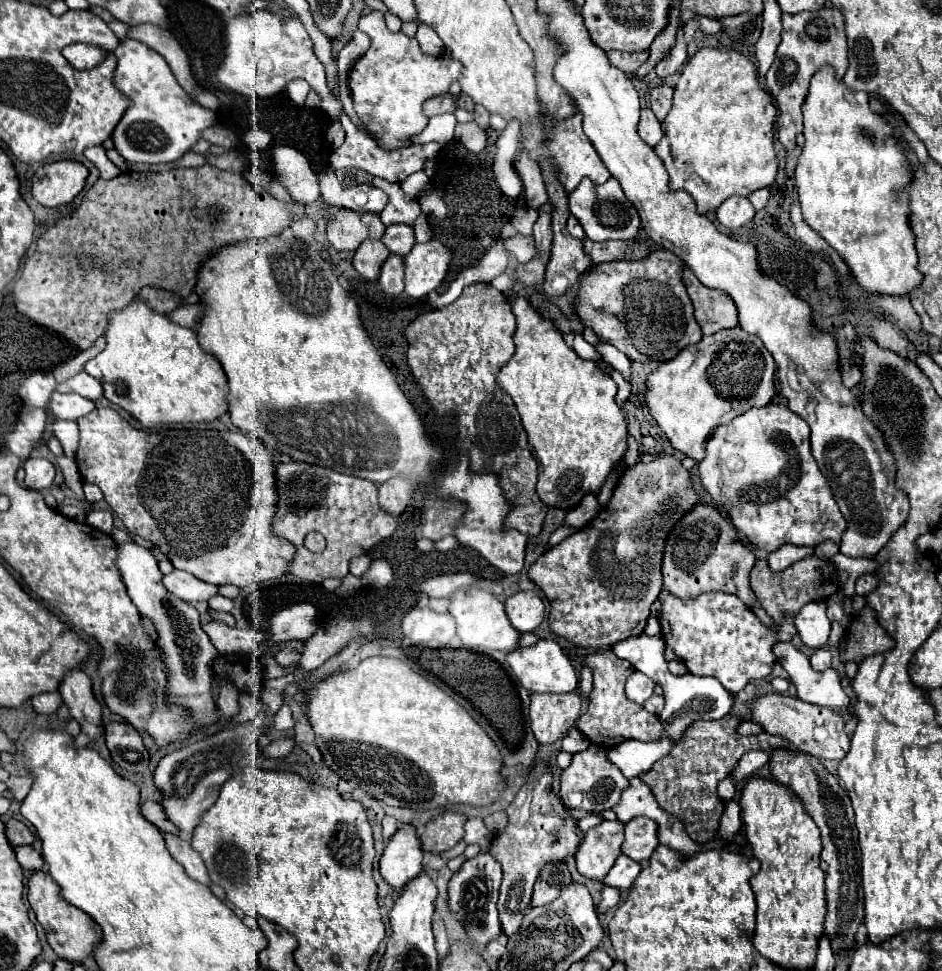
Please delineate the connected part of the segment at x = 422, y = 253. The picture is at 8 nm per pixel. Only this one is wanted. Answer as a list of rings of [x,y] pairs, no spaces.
[[[438,240],[414,244],[412,250],[404,256],[406,296],[418,300],[434,292],[448,272],[450,258],[450,250]]]

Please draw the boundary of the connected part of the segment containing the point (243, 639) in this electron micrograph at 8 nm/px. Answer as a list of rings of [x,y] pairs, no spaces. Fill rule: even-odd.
[[[208,622],[202,626],[212,644],[220,655],[238,654],[252,650],[252,646],[258,646],[260,632],[258,630],[240,630],[240,628],[230,628],[224,622]]]

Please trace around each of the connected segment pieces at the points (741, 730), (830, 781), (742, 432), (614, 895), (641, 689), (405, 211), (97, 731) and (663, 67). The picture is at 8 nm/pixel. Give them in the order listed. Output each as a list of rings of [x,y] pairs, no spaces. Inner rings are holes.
[[[746,720],[746,722],[740,722],[740,726],[738,726],[736,732],[738,732],[740,736],[758,736],[758,734],[762,734],[764,730],[762,730],[760,726],[756,726],[754,722]]]
[[[776,748],[770,752],[770,774],[776,782],[788,786],[796,796],[802,798],[808,814],[816,822],[822,834],[820,858],[828,864],[826,872],[826,922],[824,932],[832,940],[832,950],[852,950],[856,940],[854,934],[864,916],[864,898],[860,888],[860,846],[858,830],[854,826],[854,810],[846,790],[838,784],[838,778],[830,774],[820,760],[812,754],[800,754],[800,750]]]
[[[772,402],[764,408],[752,408],[736,416],[732,422],[718,426],[706,444],[706,456],[698,464],[698,478],[702,482],[702,488],[714,502],[720,502],[720,506],[728,504],[730,522],[746,538],[750,550],[754,552],[772,554],[784,544],[810,548],[826,540],[838,544],[840,536],[848,528],[846,518],[840,514],[840,508],[832,498],[828,480],[810,454],[808,438],[808,424],[786,406]]]
[[[604,886],[602,890],[602,902],[600,902],[600,912],[608,912],[610,908],[614,908],[620,900],[620,890],[616,890],[614,886]]]
[[[638,674],[638,682],[632,684],[632,676],[626,680],[626,696],[636,702],[644,704],[654,694],[654,682],[646,674]]]
[[[374,178],[372,186],[382,188],[388,194],[388,206],[382,210],[380,220],[384,222],[384,226],[392,226],[392,224],[406,224],[406,226],[414,226],[416,218],[420,216],[420,206],[418,202],[406,198],[400,190],[398,184],[388,182],[384,178]]]
[[[70,668],[64,672],[58,692],[60,692],[62,700],[68,704],[70,716],[76,722],[80,722],[82,732],[86,732],[92,740],[102,736],[102,732],[104,732],[102,722],[100,722],[102,708],[94,700],[90,678],[80,668]]]
[[[680,26],[678,32],[676,32],[676,44],[674,44],[674,48],[656,66],[658,78],[668,78],[674,72],[678,72],[684,66],[686,58],[688,58],[688,54],[686,54],[686,40],[684,40],[684,30]]]

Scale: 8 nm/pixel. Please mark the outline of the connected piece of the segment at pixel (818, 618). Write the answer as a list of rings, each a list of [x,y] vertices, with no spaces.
[[[808,602],[794,620],[800,640],[810,648],[822,648],[828,642],[830,620],[826,616],[826,602]]]

